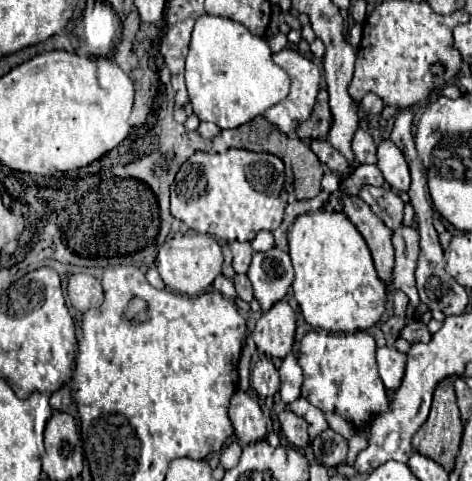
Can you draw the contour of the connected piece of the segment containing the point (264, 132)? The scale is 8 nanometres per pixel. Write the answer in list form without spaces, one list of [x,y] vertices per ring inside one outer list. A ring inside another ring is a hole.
[[[258,116],[254,120],[250,120],[248,124],[242,124],[234,130],[222,130],[222,134],[214,139],[214,144],[210,152],[206,154],[222,154],[228,152],[230,148],[244,148],[244,150],[252,150],[252,152],[270,152],[274,156],[278,156],[284,165],[291,165],[294,175],[294,194],[298,200],[310,200],[314,196],[320,194],[320,180],[322,180],[322,164],[318,160],[318,156],[310,150],[310,146],[298,137],[290,137],[282,134],[274,124],[270,124],[266,118]]]

